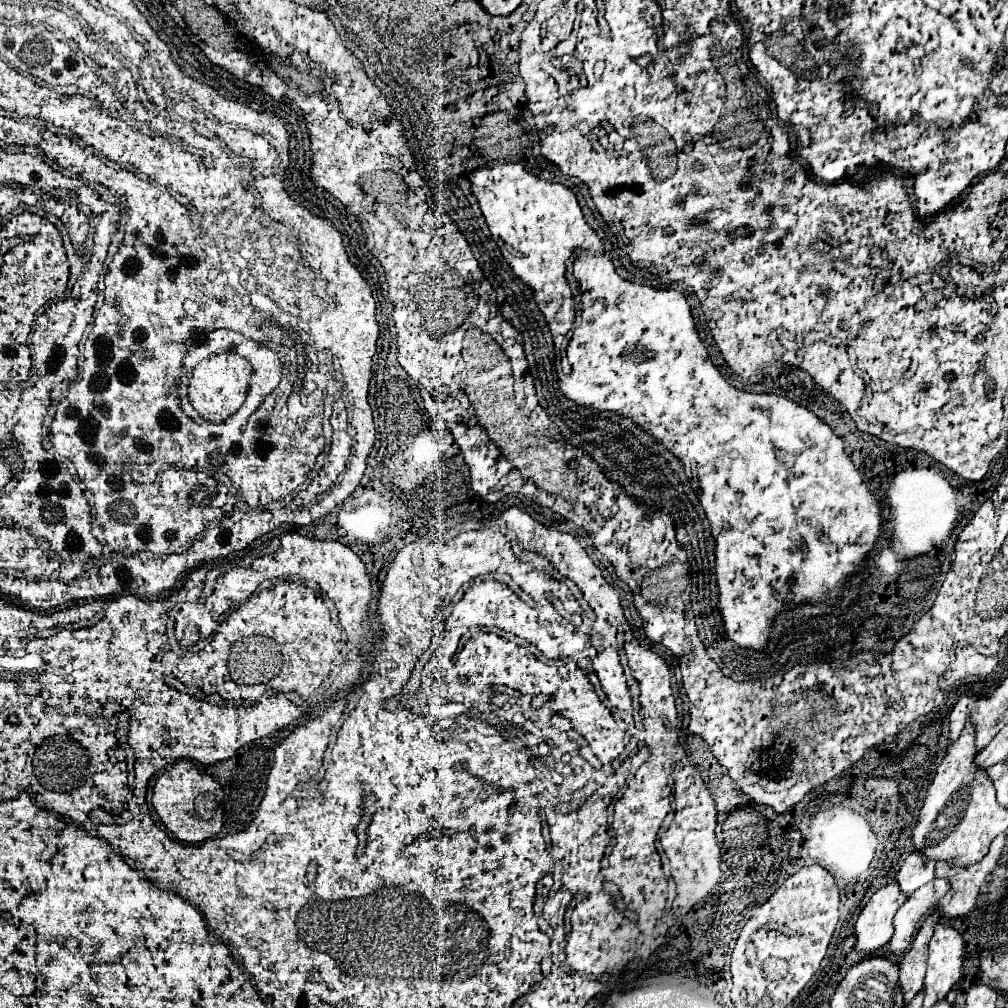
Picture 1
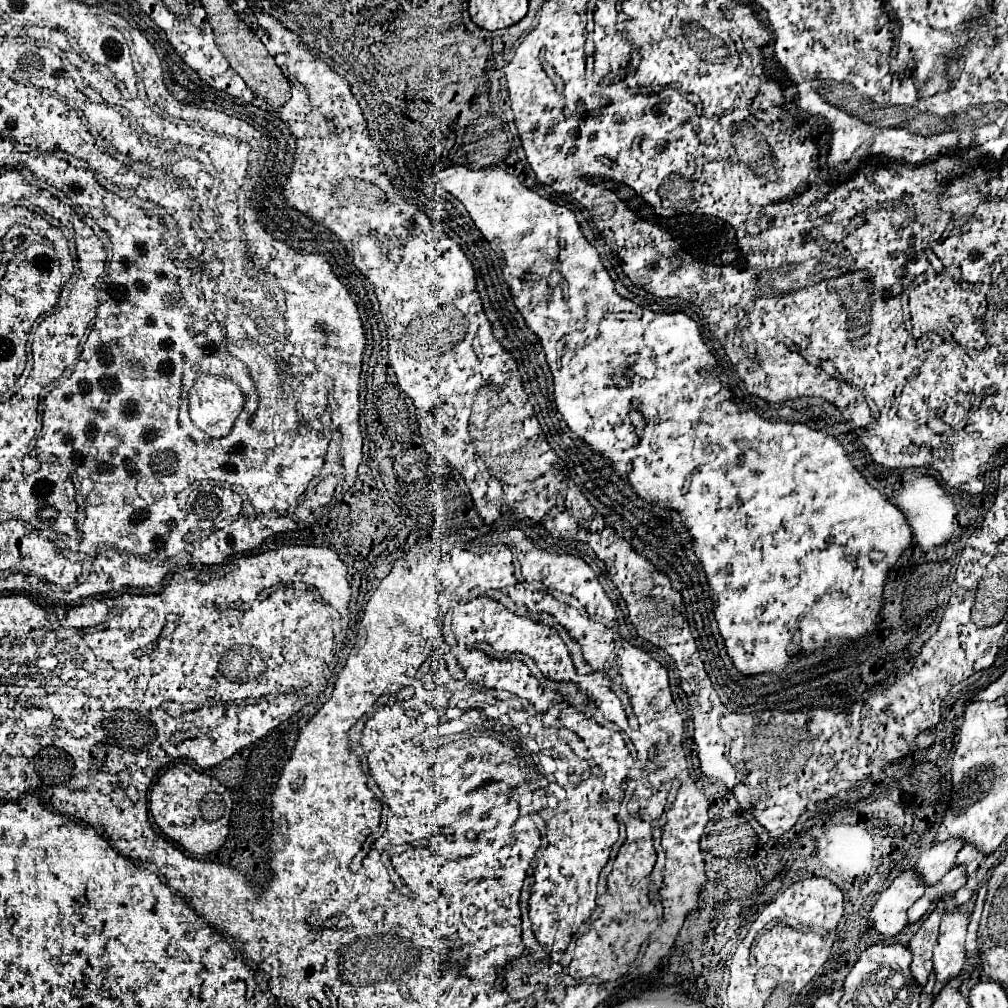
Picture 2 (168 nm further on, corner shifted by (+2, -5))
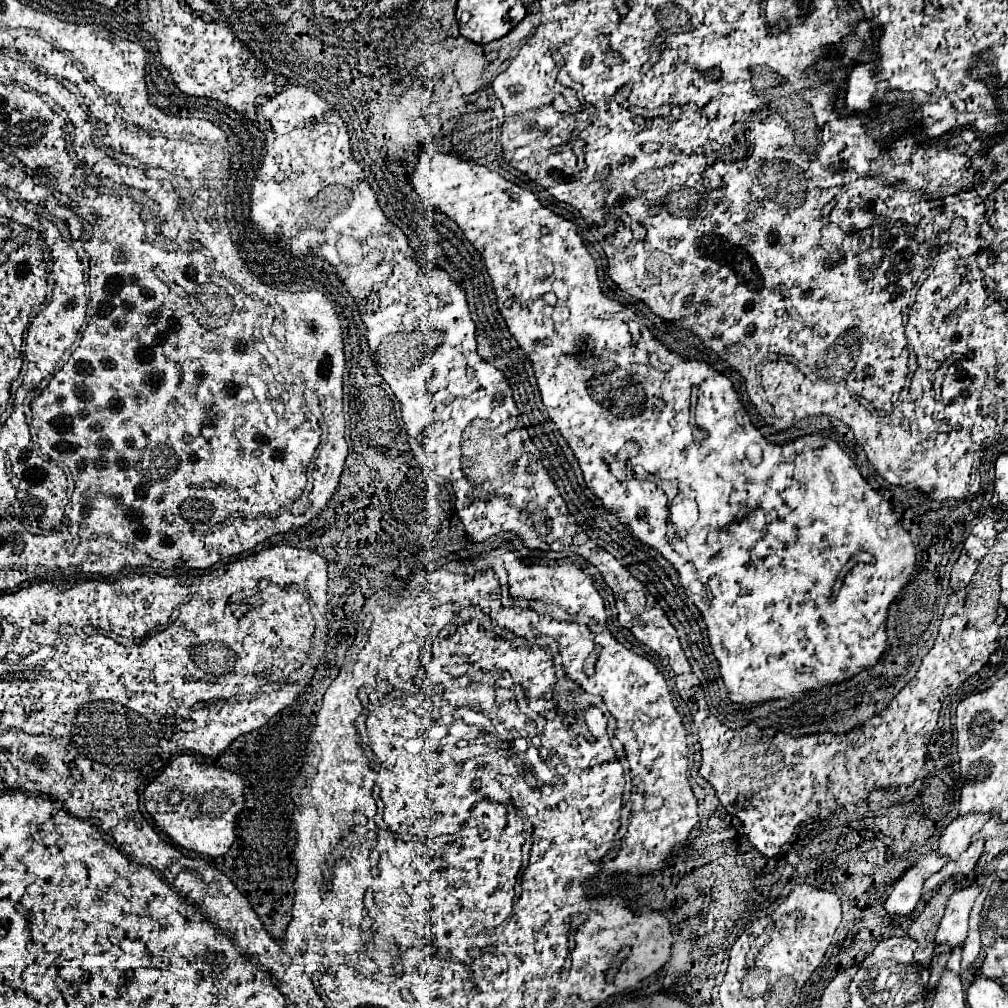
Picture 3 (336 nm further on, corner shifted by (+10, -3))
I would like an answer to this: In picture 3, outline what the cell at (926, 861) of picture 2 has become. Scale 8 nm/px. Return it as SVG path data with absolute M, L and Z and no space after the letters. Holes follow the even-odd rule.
M970 813L970 815L962 815L956 817L940 835L938 839L938 853L944 855L948 861L954 861L960 857L962 851L968 849L970 839L974 833L980 831L980 827L990 819L990 815L978 815L978 813Z

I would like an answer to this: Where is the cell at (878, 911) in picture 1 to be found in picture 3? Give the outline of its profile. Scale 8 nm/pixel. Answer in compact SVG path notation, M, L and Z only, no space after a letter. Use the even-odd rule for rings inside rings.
M928 853L924 857L920 857L898 881L896 881L896 887L892 887L884 907L886 907L886 913L888 915L908 915L918 899L920 899L920 891L922 891L922 885L924 881L940 871L942 867L946 865L946 857L938 855L938 853Z

